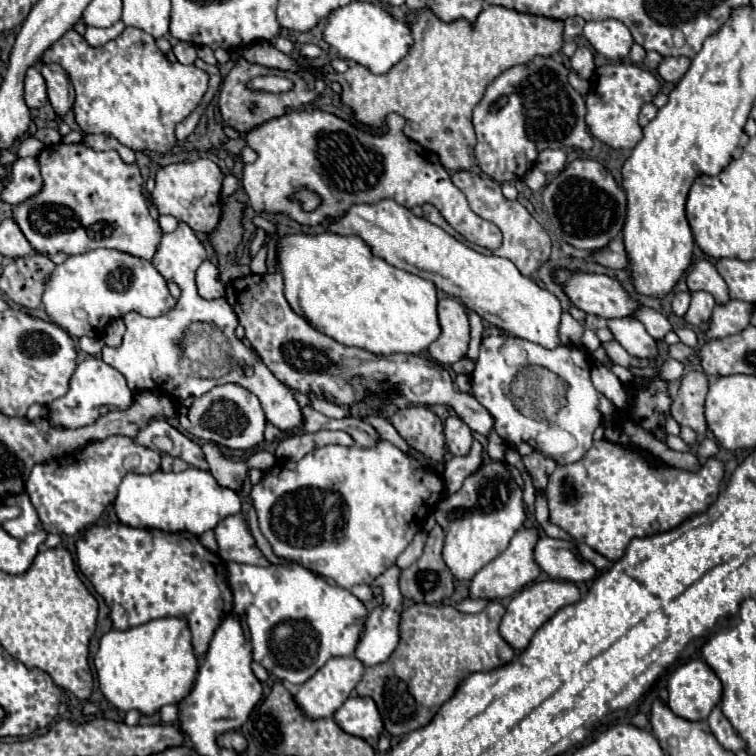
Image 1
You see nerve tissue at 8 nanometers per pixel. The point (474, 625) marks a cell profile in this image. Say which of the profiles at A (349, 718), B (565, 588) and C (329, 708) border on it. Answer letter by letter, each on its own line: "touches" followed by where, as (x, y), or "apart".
A: touches (376, 706)
B: touches (501, 634)
C: touches (359, 680)

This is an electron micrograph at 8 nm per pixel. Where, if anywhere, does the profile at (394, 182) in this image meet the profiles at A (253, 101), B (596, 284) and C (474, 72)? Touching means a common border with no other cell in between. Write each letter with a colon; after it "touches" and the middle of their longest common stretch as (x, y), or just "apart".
A: touches (273, 118)
B: apart
C: touches (413, 139)

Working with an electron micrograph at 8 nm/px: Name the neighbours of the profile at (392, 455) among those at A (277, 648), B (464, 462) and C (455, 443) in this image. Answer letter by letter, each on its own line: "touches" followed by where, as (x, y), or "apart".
A: touches (309, 569)
B: touches (443, 484)
C: apart

